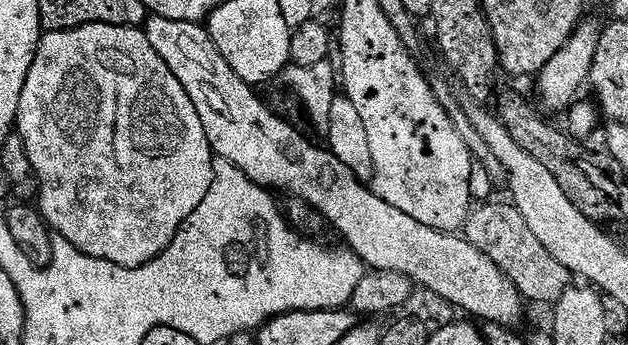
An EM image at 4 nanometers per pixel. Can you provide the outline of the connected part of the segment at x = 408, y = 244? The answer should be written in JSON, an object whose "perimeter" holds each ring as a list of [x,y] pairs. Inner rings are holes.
{"perimeter":[[[151,16],[145,25],[145,31],[149,46],[153,46],[157,54],[161,54],[165,66],[173,70],[173,78],[177,78],[177,82],[185,86],[185,94],[189,94],[189,102],[193,102],[197,118],[201,118],[201,126],[205,126],[205,138],[209,138],[209,146],[218,159],[233,162],[233,166],[237,166],[241,174],[245,174],[262,188],[276,193],[288,192],[288,197],[305,201],[330,227],[332,224],[343,235],[342,243],[357,253],[368,269],[397,271],[408,276],[416,285],[424,284],[433,295],[448,300],[453,307],[460,308],[463,312],[468,312],[463,313],[468,317],[476,316],[471,317],[476,321],[519,326],[525,307],[523,296],[489,257],[481,254],[481,250],[477,250],[477,246],[470,244],[462,235],[438,232],[433,230],[433,226],[424,226],[422,222],[409,218],[409,214],[397,210],[397,206],[389,206],[389,202],[382,200],[364,181],[358,180],[353,170],[349,170],[349,166],[341,162],[341,158],[337,158],[326,147],[318,148],[317,145],[310,144],[289,121],[282,120],[271,110],[255,93],[258,91],[235,73],[229,62],[225,62],[221,50],[217,50],[203,24],[173,22],[173,18]]]}

